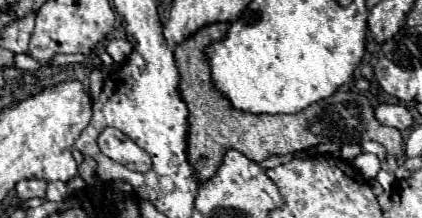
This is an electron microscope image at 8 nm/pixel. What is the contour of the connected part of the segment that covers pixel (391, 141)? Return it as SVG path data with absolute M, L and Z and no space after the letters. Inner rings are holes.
M213 23L201 27L197 33L189 35L181 41L173 55L175 65L179 69L179 95L189 109L189 131L187 131L187 161L193 167L197 181L203 185L217 171L223 153L235 149L247 159L261 163L271 155L289 155L295 151L303 151L307 147L315 147L319 143L363 143L367 139L377 141L385 147L387 155L393 159L401 157L401 133L393 127L383 127L373 117L373 105L363 93L353 91L337 91L329 99L317 101L311 107L293 113L293 115L251 115L243 111L235 111L229 107L227 99L223 99L211 83L209 63L205 59L205 47L211 41L217 41L225 35L225 23Z

